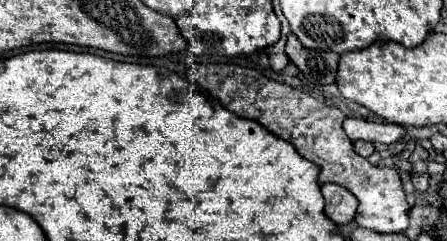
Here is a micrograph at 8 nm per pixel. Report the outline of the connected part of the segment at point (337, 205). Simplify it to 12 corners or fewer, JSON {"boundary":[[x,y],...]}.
{"boundary":[[326,183],[326,215],[344,225],[354,219],[358,199],[342,185]]}

